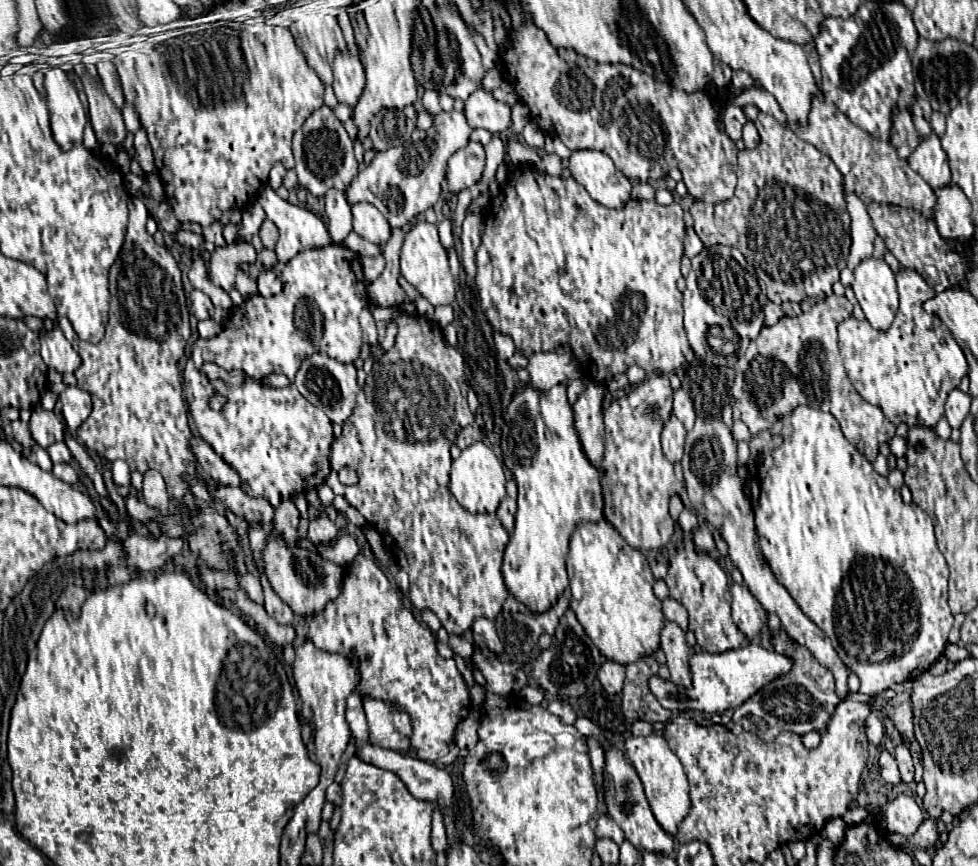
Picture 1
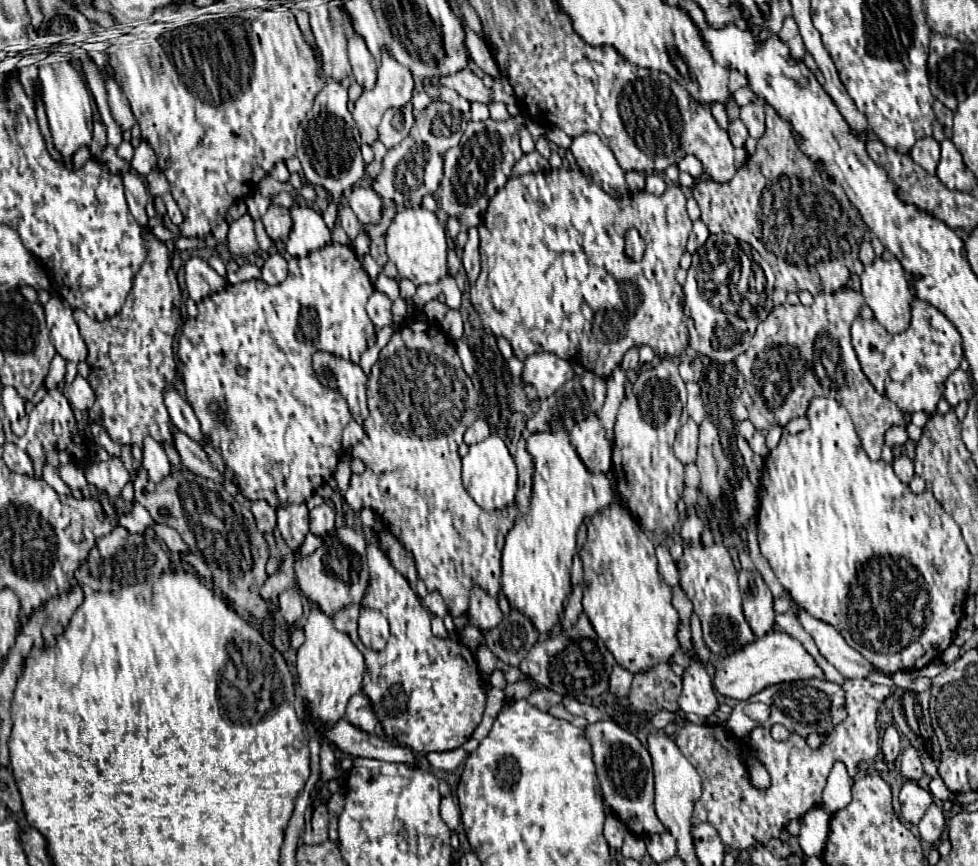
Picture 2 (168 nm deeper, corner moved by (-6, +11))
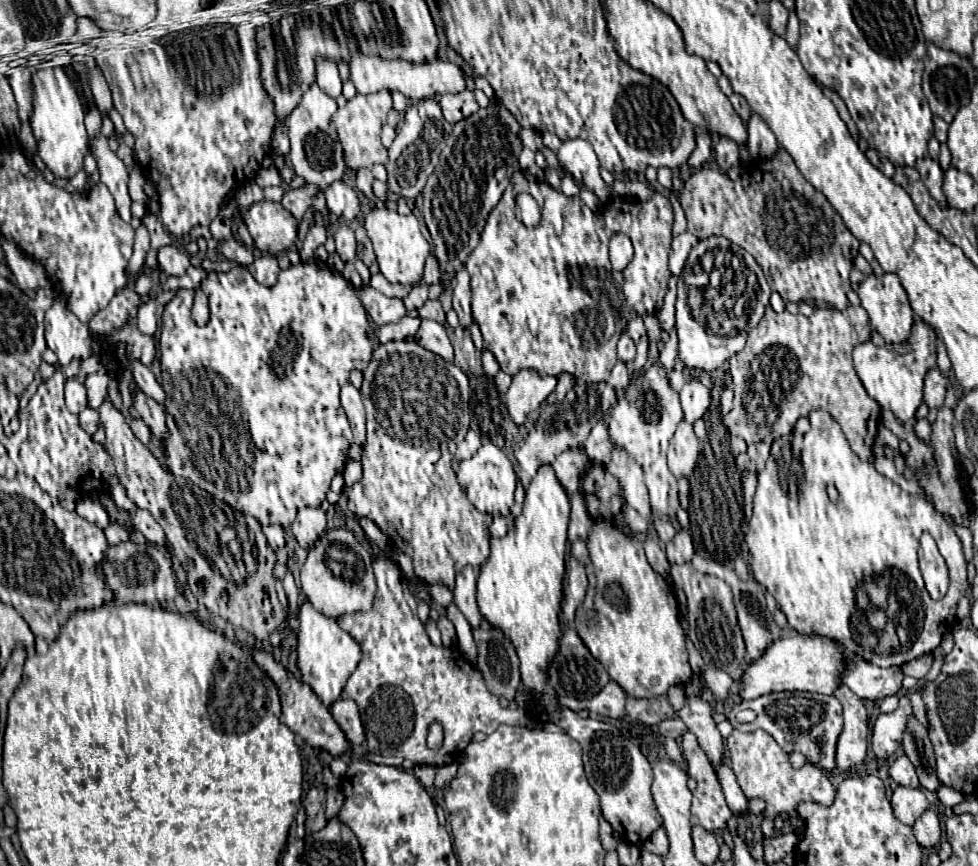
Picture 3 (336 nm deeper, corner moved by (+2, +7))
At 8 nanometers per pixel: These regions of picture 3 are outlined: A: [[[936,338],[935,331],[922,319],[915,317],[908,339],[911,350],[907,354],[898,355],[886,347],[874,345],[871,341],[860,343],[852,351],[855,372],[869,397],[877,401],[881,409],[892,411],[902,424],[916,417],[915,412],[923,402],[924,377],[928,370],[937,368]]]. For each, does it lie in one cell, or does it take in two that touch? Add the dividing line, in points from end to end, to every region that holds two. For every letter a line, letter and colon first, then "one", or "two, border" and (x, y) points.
A: one

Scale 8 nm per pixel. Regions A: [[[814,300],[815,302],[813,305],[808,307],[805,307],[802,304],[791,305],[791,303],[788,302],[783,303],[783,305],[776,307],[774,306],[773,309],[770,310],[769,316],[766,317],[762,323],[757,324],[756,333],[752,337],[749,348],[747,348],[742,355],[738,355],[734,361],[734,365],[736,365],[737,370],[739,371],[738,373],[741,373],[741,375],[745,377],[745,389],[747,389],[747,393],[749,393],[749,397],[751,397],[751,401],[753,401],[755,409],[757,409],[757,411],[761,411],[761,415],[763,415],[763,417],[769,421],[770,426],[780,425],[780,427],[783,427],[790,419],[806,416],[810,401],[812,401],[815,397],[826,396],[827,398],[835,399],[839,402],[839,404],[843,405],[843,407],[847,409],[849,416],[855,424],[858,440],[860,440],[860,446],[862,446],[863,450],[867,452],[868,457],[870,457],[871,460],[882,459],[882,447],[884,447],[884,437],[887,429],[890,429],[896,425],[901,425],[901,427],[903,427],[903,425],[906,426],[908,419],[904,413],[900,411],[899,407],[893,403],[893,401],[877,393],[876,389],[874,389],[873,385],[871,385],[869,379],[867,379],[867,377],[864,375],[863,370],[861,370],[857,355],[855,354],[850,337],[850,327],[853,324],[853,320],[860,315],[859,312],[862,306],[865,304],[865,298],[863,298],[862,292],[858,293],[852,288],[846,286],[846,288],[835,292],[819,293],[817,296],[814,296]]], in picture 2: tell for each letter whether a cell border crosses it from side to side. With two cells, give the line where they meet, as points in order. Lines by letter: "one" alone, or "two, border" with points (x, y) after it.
A: one

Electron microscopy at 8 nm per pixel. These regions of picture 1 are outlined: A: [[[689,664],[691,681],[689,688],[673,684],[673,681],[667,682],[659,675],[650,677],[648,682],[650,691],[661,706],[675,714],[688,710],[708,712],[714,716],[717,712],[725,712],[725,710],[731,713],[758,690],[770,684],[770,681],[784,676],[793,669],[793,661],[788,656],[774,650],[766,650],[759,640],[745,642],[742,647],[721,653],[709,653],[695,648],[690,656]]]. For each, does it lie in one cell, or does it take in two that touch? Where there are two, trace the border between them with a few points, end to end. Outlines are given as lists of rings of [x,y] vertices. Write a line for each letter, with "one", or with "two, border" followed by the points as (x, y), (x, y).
A: one

